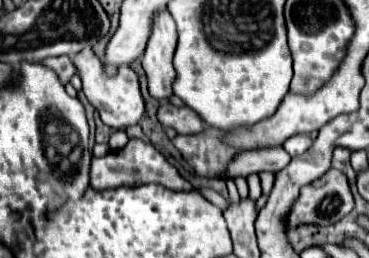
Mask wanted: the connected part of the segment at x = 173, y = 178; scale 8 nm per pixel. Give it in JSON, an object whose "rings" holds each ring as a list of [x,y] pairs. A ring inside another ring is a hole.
{"rings":[[[130,139],[128,145],[120,151],[110,151],[104,157],[94,157],[92,159],[92,171],[90,171],[90,185],[96,191],[104,191],[104,189],[114,189],[114,187],[122,187],[122,185],[146,185],[146,183],[158,183],[164,185],[168,189],[174,191],[190,191],[192,185],[180,177],[178,169],[172,167],[166,157],[152,145],[152,143],[144,143],[142,139]]]}

